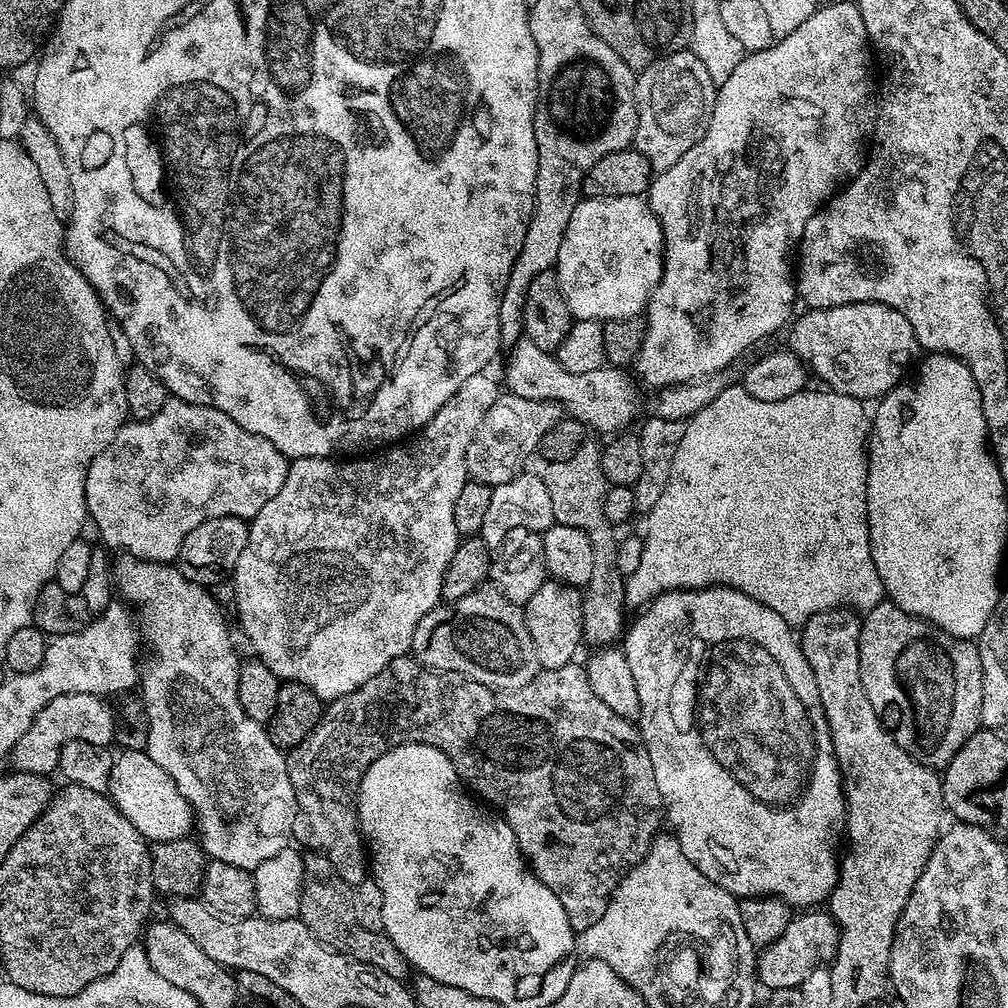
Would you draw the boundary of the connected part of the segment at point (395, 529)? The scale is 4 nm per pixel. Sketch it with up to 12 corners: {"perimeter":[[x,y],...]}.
{"perimeter":[[487,371],[399,446],[289,463],[230,577],[331,702],[411,649]]}

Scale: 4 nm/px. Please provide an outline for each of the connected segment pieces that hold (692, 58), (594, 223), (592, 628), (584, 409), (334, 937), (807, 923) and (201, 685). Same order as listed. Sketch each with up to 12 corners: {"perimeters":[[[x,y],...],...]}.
{"perimeters":[[[690,50],[636,72],[634,147],[664,172],[703,138],[717,87]],[[644,196],[574,206],[555,274],[576,320],[639,317],[664,269]],[[586,442],[542,472],[554,518],[590,538],[584,638],[626,631],[625,577],[604,503],[602,448]],[[521,338],[507,391],[558,402],[616,434],[636,416],[637,381],[620,366],[574,374]],[[320,852],[304,856],[299,919],[320,941],[404,980],[383,932],[358,926],[353,885]],[[824,910],[793,915],[759,953],[765,989],[799,988],[836,956],[840,929]],[[125,555],[148,756],[205,857],[293,843],[288,757],[203,584]]]}

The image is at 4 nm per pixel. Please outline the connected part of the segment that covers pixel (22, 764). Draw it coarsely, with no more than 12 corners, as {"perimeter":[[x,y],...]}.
{"perimeter":[[92,692],[54,698],[18,738],[18,772],[48,776],[62,746],[108,748],[118,731],[111,703]]}

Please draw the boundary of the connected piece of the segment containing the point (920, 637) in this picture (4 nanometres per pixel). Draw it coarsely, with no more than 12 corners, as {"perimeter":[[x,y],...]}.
{"perimeter":[[892,600],[863,613],[862,690],[919,764],[981,727],[982,658]]}

